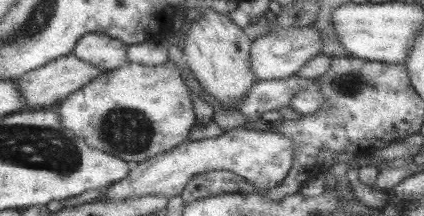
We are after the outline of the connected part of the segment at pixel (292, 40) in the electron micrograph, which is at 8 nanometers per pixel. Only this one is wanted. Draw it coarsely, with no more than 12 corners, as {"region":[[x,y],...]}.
{"region":[[314,26],[286,28],[251,42],[256,81],[295,75],[322,38]]}

